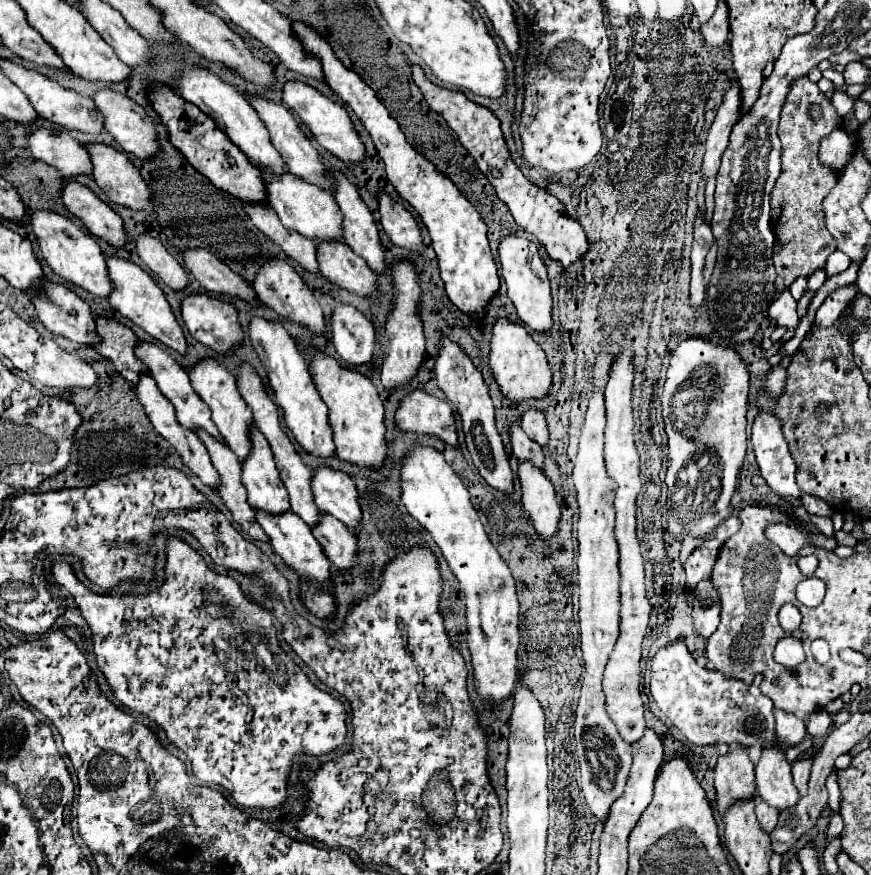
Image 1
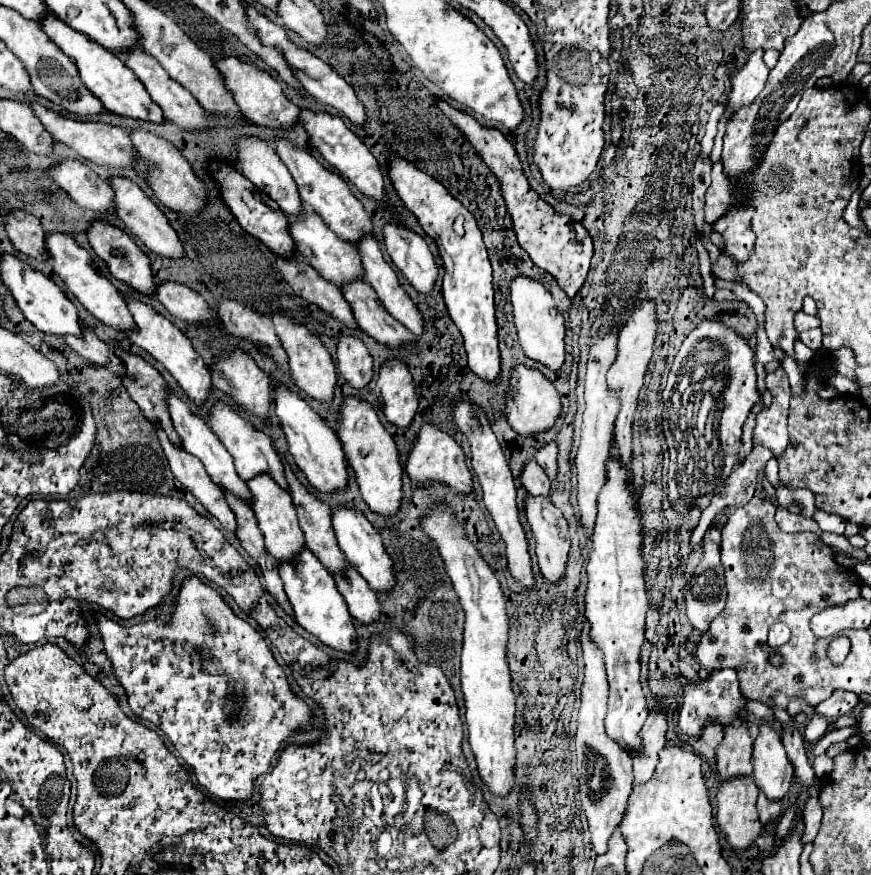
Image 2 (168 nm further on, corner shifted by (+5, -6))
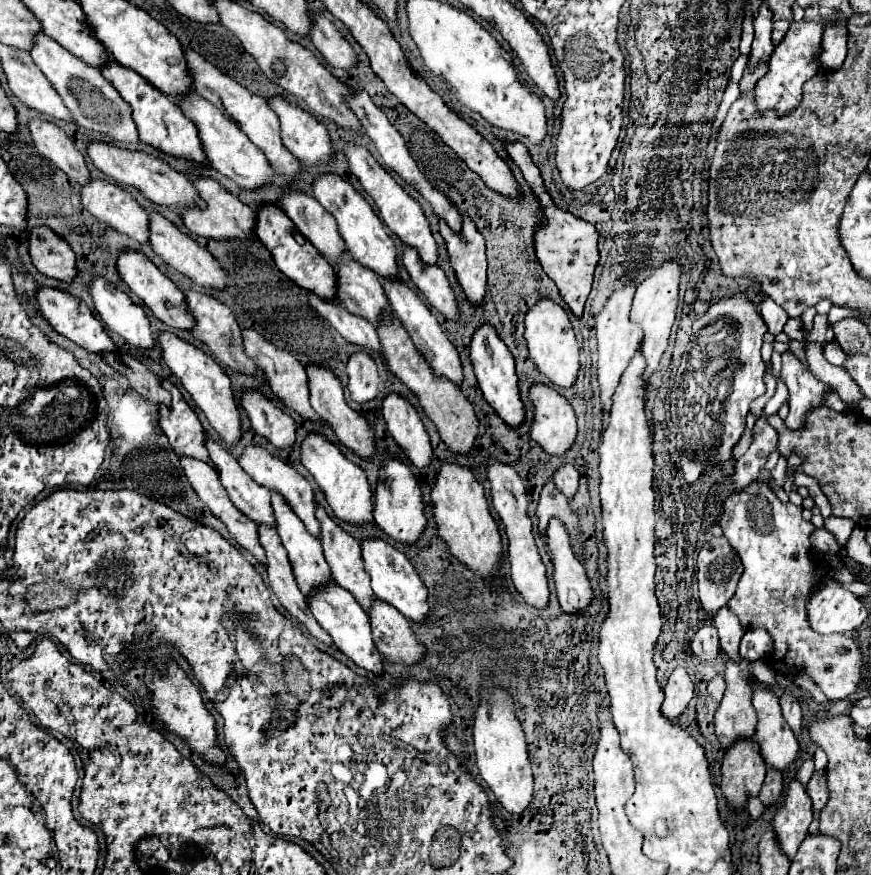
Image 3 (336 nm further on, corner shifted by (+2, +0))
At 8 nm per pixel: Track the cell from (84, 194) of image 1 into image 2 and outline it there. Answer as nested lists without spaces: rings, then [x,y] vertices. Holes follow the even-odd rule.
[[[94,223],[88,229],[88,241],[90,247],[94,249],[94,253],[106,261],[108,271],[114,279],[130,285],[134,291],[142,293],[142,295],[154,295],[156,293],[156,283],[152,277],[152,269],[150,269],[150,259],[144,251],[140,251],[140,247],[130,239],[128,233],[124,233],[122,229],[114,227],[114,225],[106,225],[106,223]]]

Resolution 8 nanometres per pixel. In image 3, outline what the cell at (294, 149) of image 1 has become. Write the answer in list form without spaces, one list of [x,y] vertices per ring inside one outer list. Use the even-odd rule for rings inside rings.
[[[321,173],[313,181],[313,195],[325,207],[325,211],[335,217],[339,235],[345,241],[345,247],[353,255],[353,259],[379,273],[379,277],[397,277],[395,243],[387,235],[383,221],[373,213],[371,205],[359,191],[353,189],[353,185],[347,179],[335,173]]]

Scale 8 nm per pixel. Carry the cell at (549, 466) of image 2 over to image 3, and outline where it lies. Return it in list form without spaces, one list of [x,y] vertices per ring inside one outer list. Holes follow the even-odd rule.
[[[565,463],[561,465],[555,473],[553,473],[553,483],[555,487],[565,493],[567,497],[573,497],[577,491],[577,481],[579,481],[579,473],[573,467],[573,463]]]

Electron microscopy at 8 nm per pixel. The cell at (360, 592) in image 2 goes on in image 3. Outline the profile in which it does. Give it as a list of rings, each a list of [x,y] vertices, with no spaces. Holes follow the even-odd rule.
[[[373,597],[367,615],[371,621],[373,641],[385,659],[401,663],[417,663],[421,659],[425,649],[415,641],[409,621],[395,607]]]

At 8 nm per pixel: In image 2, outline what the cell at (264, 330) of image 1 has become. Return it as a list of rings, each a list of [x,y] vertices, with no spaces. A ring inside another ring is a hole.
[[[280,387],[276,389],[276,415],[280,417],[282,429],[288,439],[288,451],[292,453],[298,469],[306,475],[308,483],[322,493],[334,493],[334,491],[346,489],[348,487],[348,467],[346,467],[346,455],[342,451],[340,439],[326,425],[326,421],[310,409],[308,401],[300,399],[290,389]]]

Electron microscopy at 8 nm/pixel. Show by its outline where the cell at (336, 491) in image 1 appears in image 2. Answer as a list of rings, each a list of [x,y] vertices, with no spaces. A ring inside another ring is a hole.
[[[338,507],[332,511],[332,525],[334,525],[336,537],[338,537],[340,549],[344,551],[350,565],[368,581],[370,589],[376,593],[392,593],[392,589],[396,587],[396,573],[394,573],[394,565],[392,565],[394,561],[386,553],[386,549],[382,545],[382,537],[372,527],[372,523],[356,509]]]

